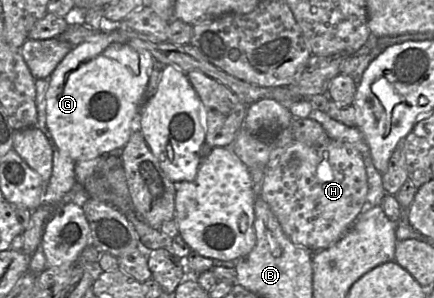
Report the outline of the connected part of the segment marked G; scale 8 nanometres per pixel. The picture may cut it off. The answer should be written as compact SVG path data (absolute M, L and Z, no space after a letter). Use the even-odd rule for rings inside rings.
M118 30L104 34L97 41L74 46L48 78L46 124L57 147L74 161L92 160L104 154L119 153L131 133L139 129L140 108L155 66L155 59L142 47L139 39L129 38Z

